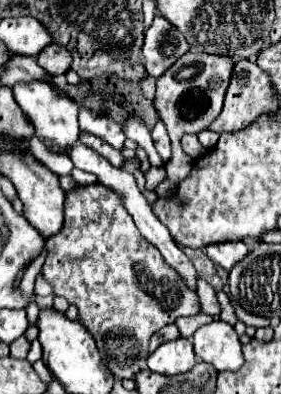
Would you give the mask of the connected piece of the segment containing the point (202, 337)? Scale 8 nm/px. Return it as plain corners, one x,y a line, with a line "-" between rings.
213,320
193,334
193,346
199,360
221,370
239,370
245,362
235,328
223,320

